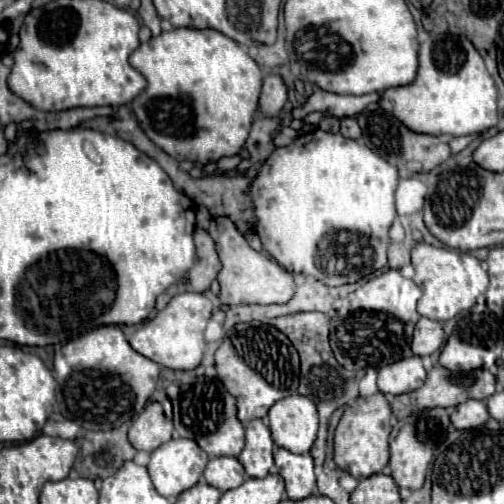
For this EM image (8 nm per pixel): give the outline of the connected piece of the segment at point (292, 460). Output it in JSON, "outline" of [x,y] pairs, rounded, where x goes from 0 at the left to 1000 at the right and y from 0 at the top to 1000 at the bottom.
{"outline":[[[542,889],[550,937],[562,944],[569,964],[569,984],[577,992],[597,992],[625,980],[625,940],[617,901],[581,901],[565,889]]]}

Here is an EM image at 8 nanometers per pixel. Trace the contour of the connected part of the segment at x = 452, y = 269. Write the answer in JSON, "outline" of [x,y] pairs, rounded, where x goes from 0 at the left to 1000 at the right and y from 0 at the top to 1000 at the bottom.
{"outline":[[[843,480],[823,484],[815,500],[813,530],[812,540],[817,538],[823,546],[817,552],[813,546],[812,556],[823,556],[827,567],[835,567],[839,575],[839,587],[831,591],[831,603],[827,603],[827,619],[867,639],[887,639],[903,631],[911,619],[931,615],[942,603],[946,587],[958,583],[970,563],[966,540],[954,532],[950,516],[938,504],[915,500],[915,496],[863,492]]]}

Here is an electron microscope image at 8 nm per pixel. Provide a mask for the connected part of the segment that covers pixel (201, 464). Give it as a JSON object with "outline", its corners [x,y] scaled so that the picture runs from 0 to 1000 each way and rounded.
{"outline":[[[343,869],[331,881],[315,885],[308,897],[300,897],[300,917],[292,921],[292,933],[308,960],[308,972],[319,984],[339,988],[339,984],[355,984],[363,972],[387,964],[411,925],[411,917],[415,917],[415,905],[391,885],[391,877],[383,877],[375,869]]]}

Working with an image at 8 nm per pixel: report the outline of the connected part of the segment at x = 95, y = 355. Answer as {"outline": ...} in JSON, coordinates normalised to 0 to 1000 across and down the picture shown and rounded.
{"outline":[[[232,645],[196,647],[177,657],[177,663],[141,675],[121,690],[121,706],[109,714],[105,746],[113,754],[113,802],[129,829],[153,837],[169,853],[224,853],[244,837],[256,837],[268,821],[280,821],[288,798],[308,778],[315,750],[315,722],[268,698],[248,675],[244,659]]]}

